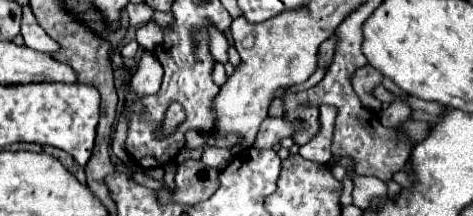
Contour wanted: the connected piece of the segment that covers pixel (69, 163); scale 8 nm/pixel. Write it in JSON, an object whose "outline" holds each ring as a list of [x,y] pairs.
{"outline":[[[31,145],[31,151],[39,151],[39,153],[49,153],[51,157],[55,157],[55,159],[59,159],[63,165],[65,165],[65,169],[67,171],[71,171],[81,183],[85,183],[85,171],[83,171],[83,167],[69,155],[69,153],[65,153],[65,151],[61,151],[61,149],[55,149],[55,147],[49,147],[49,145]]]}

